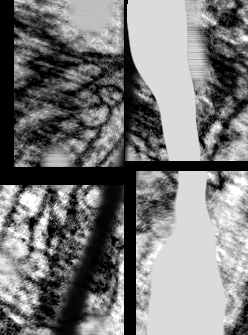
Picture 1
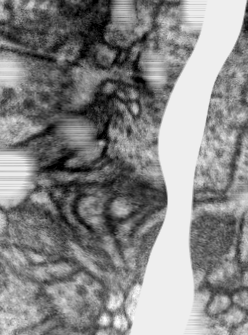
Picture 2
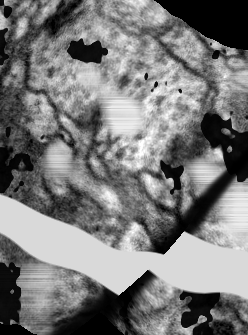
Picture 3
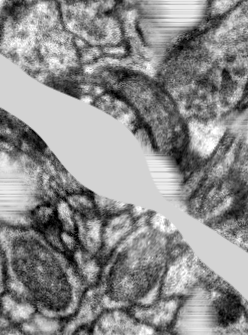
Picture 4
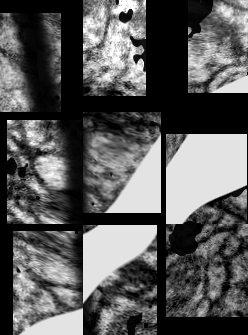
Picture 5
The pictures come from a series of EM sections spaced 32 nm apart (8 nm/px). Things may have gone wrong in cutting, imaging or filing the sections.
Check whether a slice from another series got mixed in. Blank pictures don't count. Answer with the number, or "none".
1

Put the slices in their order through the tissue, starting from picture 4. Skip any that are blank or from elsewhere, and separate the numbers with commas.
4, 5, 2, 3

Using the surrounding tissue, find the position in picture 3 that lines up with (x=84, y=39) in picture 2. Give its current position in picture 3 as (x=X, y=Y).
(x=39, y=161)

